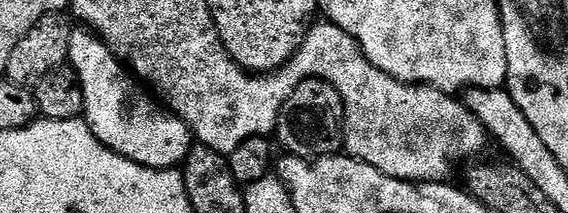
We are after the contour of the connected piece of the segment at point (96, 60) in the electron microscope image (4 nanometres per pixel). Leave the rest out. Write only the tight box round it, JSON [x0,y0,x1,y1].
[67,27,193,169]

